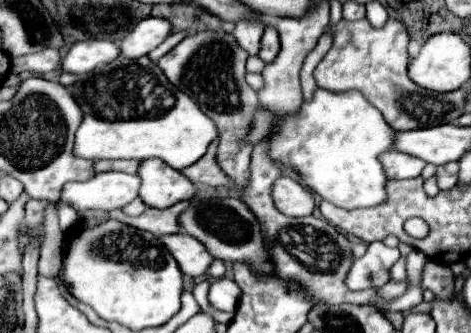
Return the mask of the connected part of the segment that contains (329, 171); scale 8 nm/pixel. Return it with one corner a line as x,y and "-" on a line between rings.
317,89
313,99
309,103
301,105
301,111
295,117
287,117
279,123
273,123
271,117
267,117
261,107
255,111
253,119
253,131
249,135
249,143
259,143
265,135
271,135
271,159
277,163
293,169
299,173
301,181
319,197
325,201
331,201
337,207
343,209
359,209
359,207
375,207
387,201
387,175
381,167
379,155
389,151
395,141
395,129
391,129
383,115
359,93
359,91
347,91
347,93
331,93
325,89

